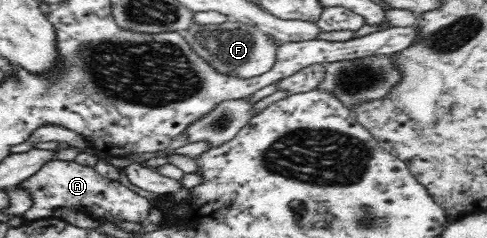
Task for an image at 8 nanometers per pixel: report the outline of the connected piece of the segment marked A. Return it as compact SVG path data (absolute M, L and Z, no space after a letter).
M49 160L39 171L20 183L33 196L34 205L21 216L25 222L52 217L52 211L68 207L95 219L129 219L145 221L152 202L117 180L103 177L94 167L80 165L75 160Z

